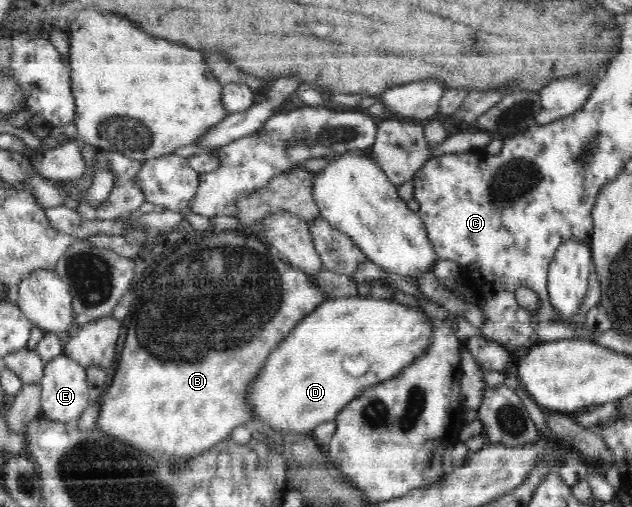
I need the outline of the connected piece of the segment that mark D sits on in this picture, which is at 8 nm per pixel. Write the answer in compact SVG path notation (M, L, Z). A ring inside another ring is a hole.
M367 296L329 299L329 304L325 304L325 308L317 307L312 314L309 314L309 320L305 320L305 324L301 324L301 328L297 328L297 332L293 332L293 336L287 336L287 338L281 340L281 352L277 352L277 356L273 356L273 360L269 360L269 372L265 372L265 376L261 376L261 384L257 384L257 404L261 404L261 412L257 412L257 416L254 416L253 408L253 420L259 418L269 424L272 429L280 432L295 431L310 434L311 430L318 424L335 420L342 408L355 400L359 394L372 388L373 384L385 383L404 372L405 368L411 366L423 352L429 351L431 344L432 321L421 308L415 309L397 303L393 299L378 299Z

